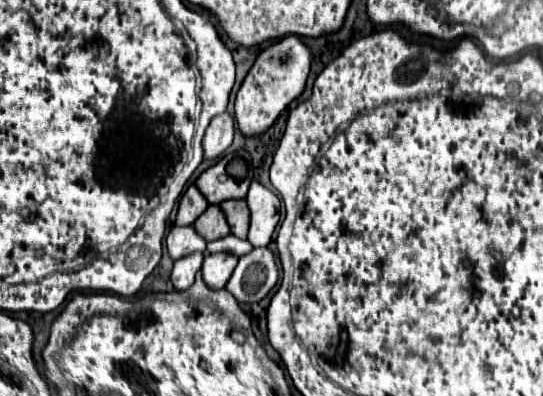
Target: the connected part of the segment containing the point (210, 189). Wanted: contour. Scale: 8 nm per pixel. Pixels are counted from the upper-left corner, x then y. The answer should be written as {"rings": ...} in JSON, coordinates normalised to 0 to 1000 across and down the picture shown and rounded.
{"rings":[[[401,404],[394,419],[365,444],[361,475],[372,485],[383,515],[409,515],[413,505],[453,500],[457,455],[435,460],[427,444],[416,439],[416,404]]]}

